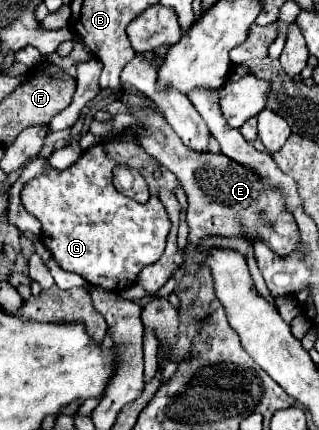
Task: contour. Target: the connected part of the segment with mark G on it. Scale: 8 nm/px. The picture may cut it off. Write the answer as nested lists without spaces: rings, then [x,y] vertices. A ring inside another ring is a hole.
[[[121,134],[115,140],[103,140],[85,150],[83,156],[65,170],[45,166],[37,178],[23,186],[21,202],[27,212],[41,220],[41,242],[53,252],[63,270],[75,272],[95,286],[119,292],[133,286],[137,274],[147,264],[157,262],[165,250],[171,220],[159,200],[161,188],[175,192],[175,188],[181,188],[181,182],[139,146],[135,134]],[[117,164],[131,166],[145,178],[151,192],[147,204],[137,204],[115,190],[111,172]],[[155,170],[163,174],[159,180],[153,178]]]

